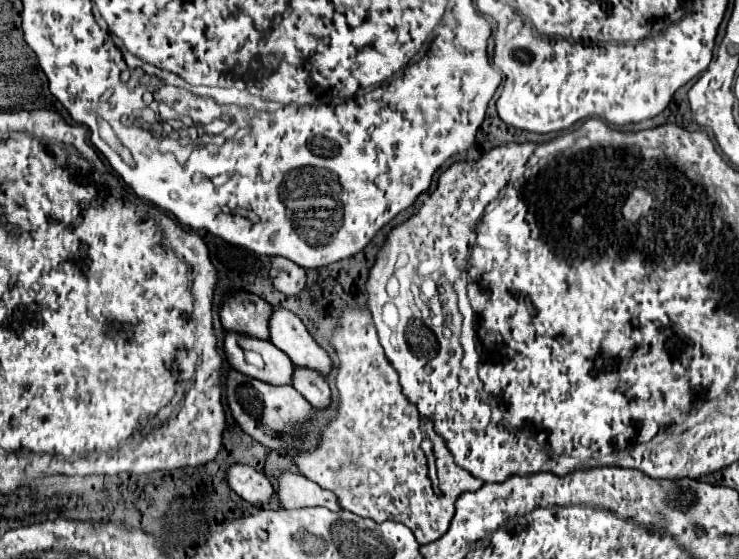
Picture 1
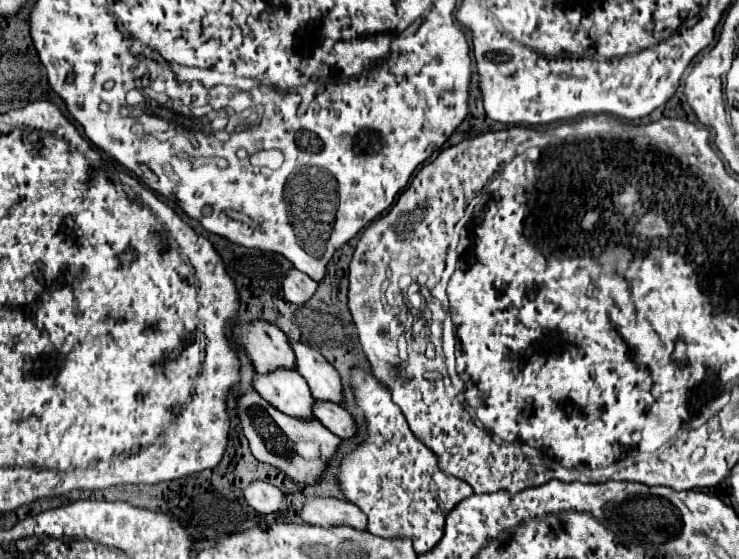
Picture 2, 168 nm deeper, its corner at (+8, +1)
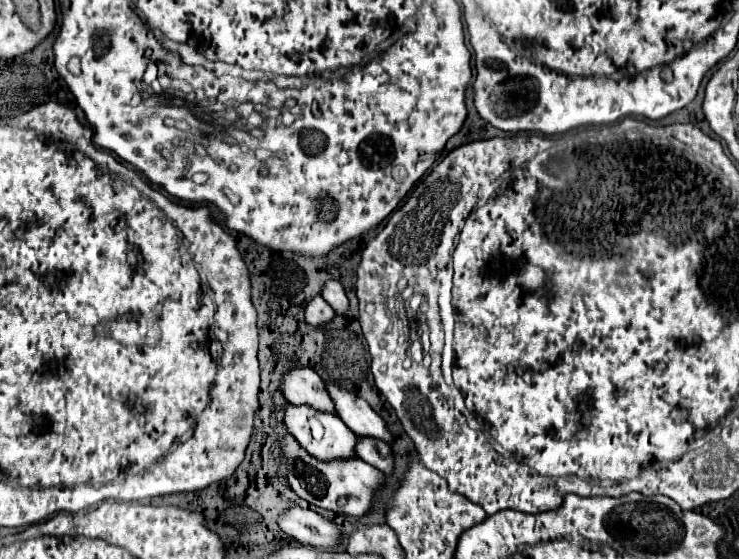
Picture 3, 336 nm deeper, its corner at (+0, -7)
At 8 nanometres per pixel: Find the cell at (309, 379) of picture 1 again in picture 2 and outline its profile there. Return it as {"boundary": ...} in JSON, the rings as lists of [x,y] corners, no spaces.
{"boundary":[[[317,400],[313,406],[313,412],[317,416],[317,420],[321,420],[321,424],[331,430],[335,436],[339,436],[341,440],[349,440],[357,434],[357,424],[353,420],[353,416],[343,410],[341,406],[333,404],[333,402],[321,402]]]}

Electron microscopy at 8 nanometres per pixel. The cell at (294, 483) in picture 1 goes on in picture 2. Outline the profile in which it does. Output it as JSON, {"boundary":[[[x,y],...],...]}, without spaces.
{"boundary":[[[307,498],[301,518],[313,526],[353,526],[355,530],[367,530],[367,516],[351,502],[337,498]]]}

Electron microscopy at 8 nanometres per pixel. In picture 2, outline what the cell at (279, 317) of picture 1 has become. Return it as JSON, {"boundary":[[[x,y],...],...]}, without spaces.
{"boundary":[[[293,342],[291,346],[297,356],[297,372],[307,380],[311,394],[317,400],[327,400],[341,404],[343,402],[343,384],[339,372],[313,348]]]}

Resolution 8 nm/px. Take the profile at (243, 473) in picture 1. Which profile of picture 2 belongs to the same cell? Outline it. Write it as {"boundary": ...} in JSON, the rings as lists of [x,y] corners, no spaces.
{"boundary":[[[267,482],[249,484],[245,488],[245,500],[251,508],[255,508],[261,514],[277,514],[289,510],[285,494]]]}

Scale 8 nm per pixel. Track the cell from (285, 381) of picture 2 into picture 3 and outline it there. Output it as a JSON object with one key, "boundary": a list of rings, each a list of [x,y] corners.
{"boundary":[[[289,402],[283,404],[285,414],[285,426],[287,430],[299,440],[299,444],[309,450],[311,456],[319,460],[333,460],[333,458],[351,458],[355,456],[355,434],[343,424],[343,420],[337,414],[313,410],[313,406],[293,406]]]}

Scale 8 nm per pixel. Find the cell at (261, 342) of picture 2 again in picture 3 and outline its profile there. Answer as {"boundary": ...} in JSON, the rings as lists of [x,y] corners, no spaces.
{"boundary":[[[293,366],[281,376],[281,392],[291,404],[309,404],[317,410],[335,412],[319,374],[309,366]]]}

